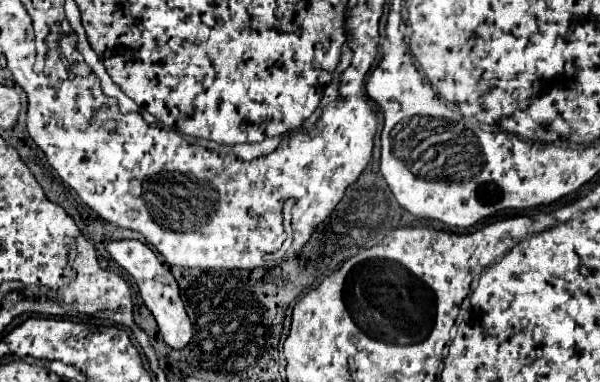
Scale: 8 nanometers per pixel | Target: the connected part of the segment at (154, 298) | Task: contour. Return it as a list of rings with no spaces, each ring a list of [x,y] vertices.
[[[119,240],[119,242],[111,242],[107,244],[107,250],[109,254],[113,256],[113,260],[125,268],[133,280],[137,282],[139,286],[139,294],[145,302],[145,306],[151,310],[151,314],[155,316],[157,320],[157,326],[159,326],[159,332],[163,336],[163,340],[173,348],[173,350],[183,350],[189,342],[191,342],[191,336],[193,336],[193,326],[191,326],[191,320],[185,312],[185,306],[181,304],[181,296],[179,296],[179,286],[177,286],[177,280],[173,278],[173,274],[159,262],[159,258],[155,256],[155,252],[145,246],[143,242],[139,240]]]

